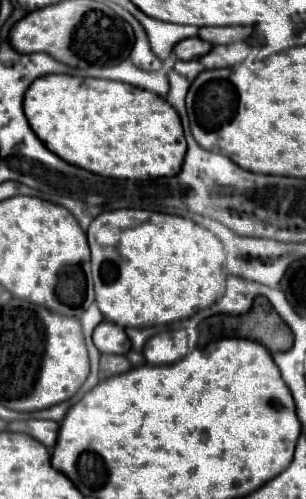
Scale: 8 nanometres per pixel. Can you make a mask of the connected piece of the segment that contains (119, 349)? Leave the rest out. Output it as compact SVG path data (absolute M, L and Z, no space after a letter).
M102 321L94 329L94 345L100 349L100 353L114 353L114 355L126 355L132 347L124 327L118 327L110 321Z

